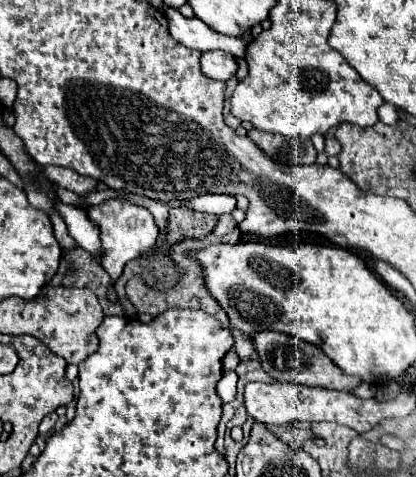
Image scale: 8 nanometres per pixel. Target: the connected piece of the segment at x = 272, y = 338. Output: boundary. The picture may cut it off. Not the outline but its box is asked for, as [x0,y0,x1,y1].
[253,331,363,391]

